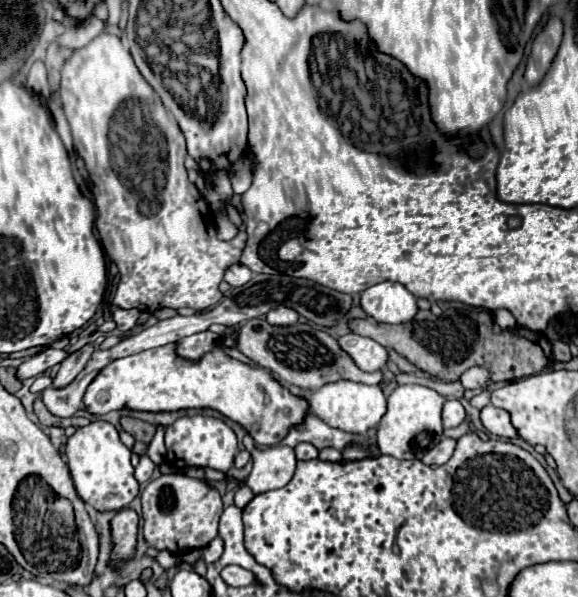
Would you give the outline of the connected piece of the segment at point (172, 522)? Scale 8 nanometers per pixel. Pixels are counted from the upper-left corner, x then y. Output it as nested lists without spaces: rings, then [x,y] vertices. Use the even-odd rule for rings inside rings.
[[[183,473],[161,475],[153,479],[141,493],[143,501],[143,537],[147,545],[183,555],[193,549],[207,547],[217,537],[217,527],[223,511],[223,499],[217,489],[203,479],[193,479]]]

